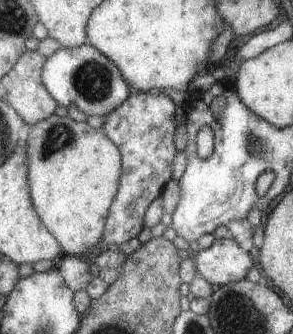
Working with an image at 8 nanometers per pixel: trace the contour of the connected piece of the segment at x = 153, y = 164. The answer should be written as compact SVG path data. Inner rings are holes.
M131 91L129 97L106 115L101 128L117 146L122 172L118 190L109 206L101 244L120 245L135 237L144 227L143 218L147 206L161 195L163 185L171 177L171 163L178 151L173 145L175 131L175 105L165 94Z

